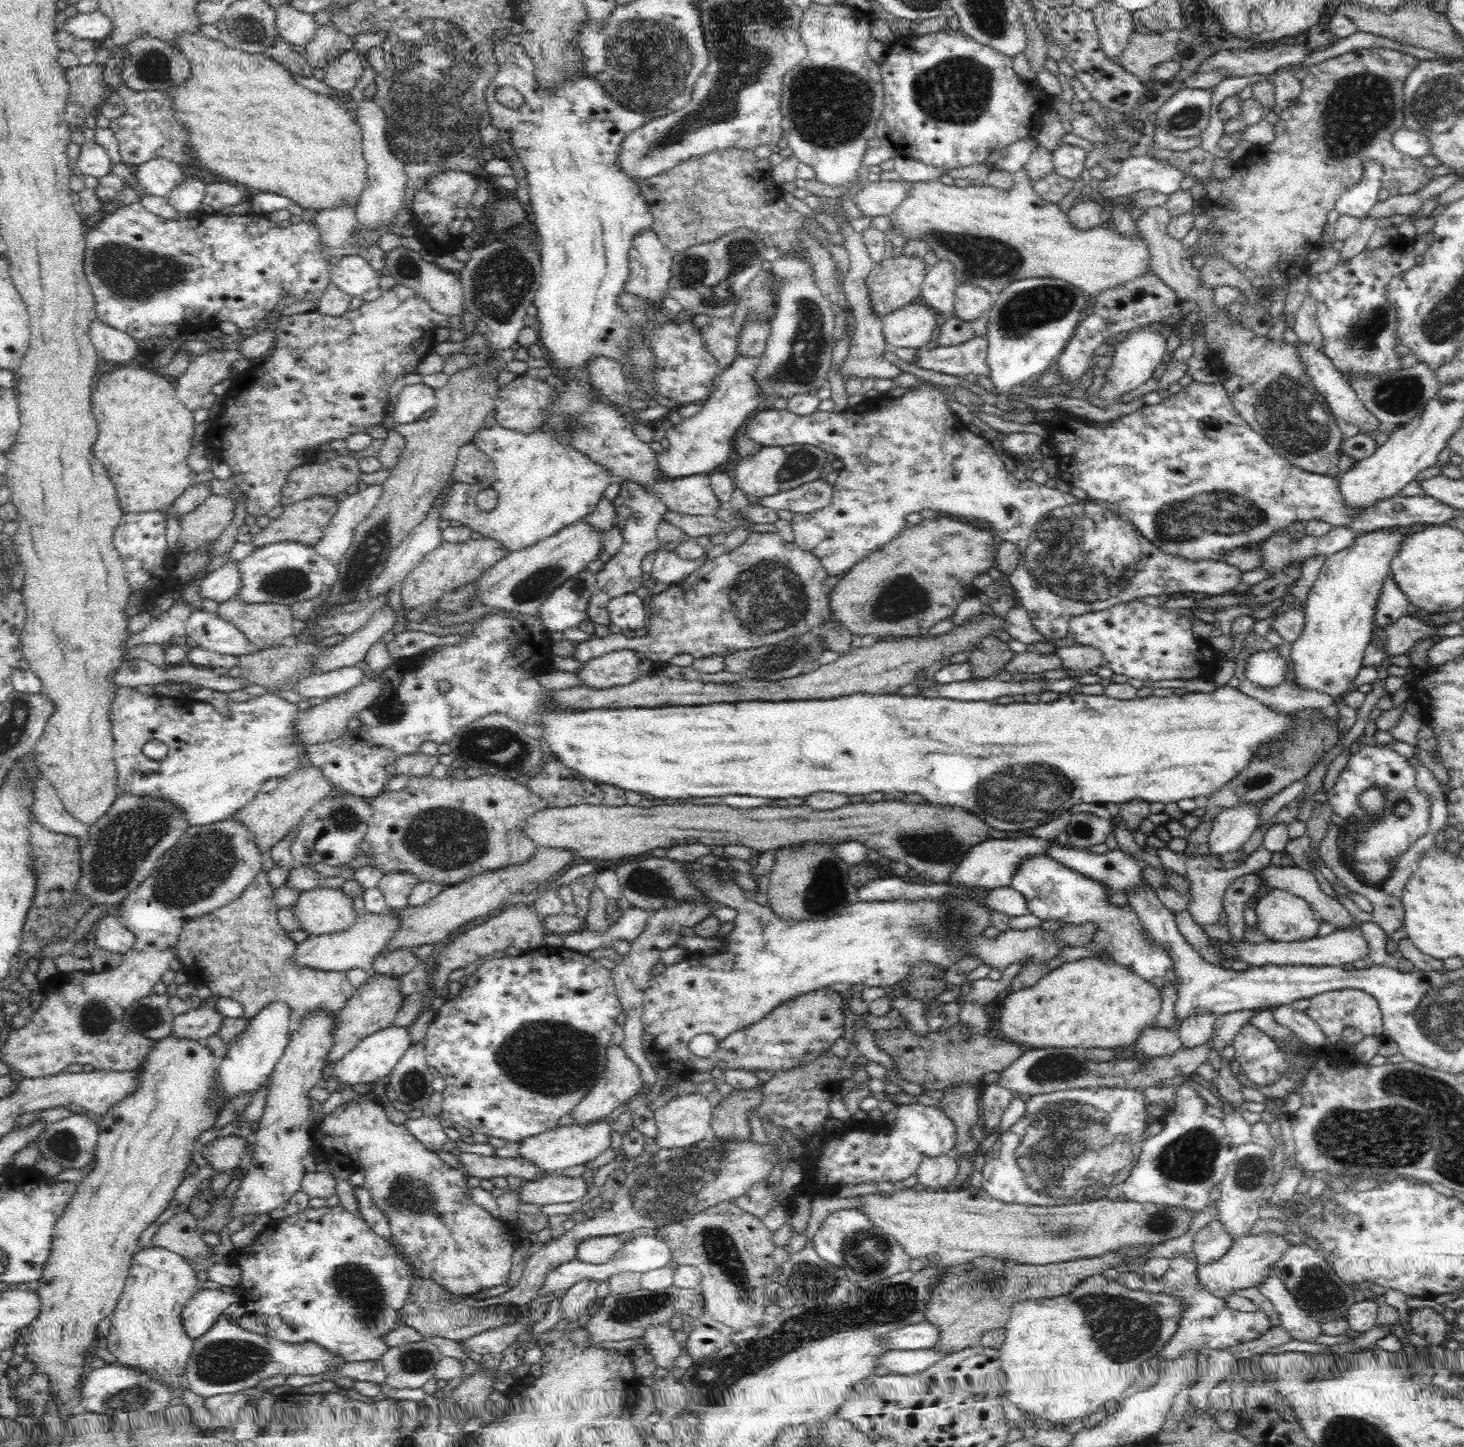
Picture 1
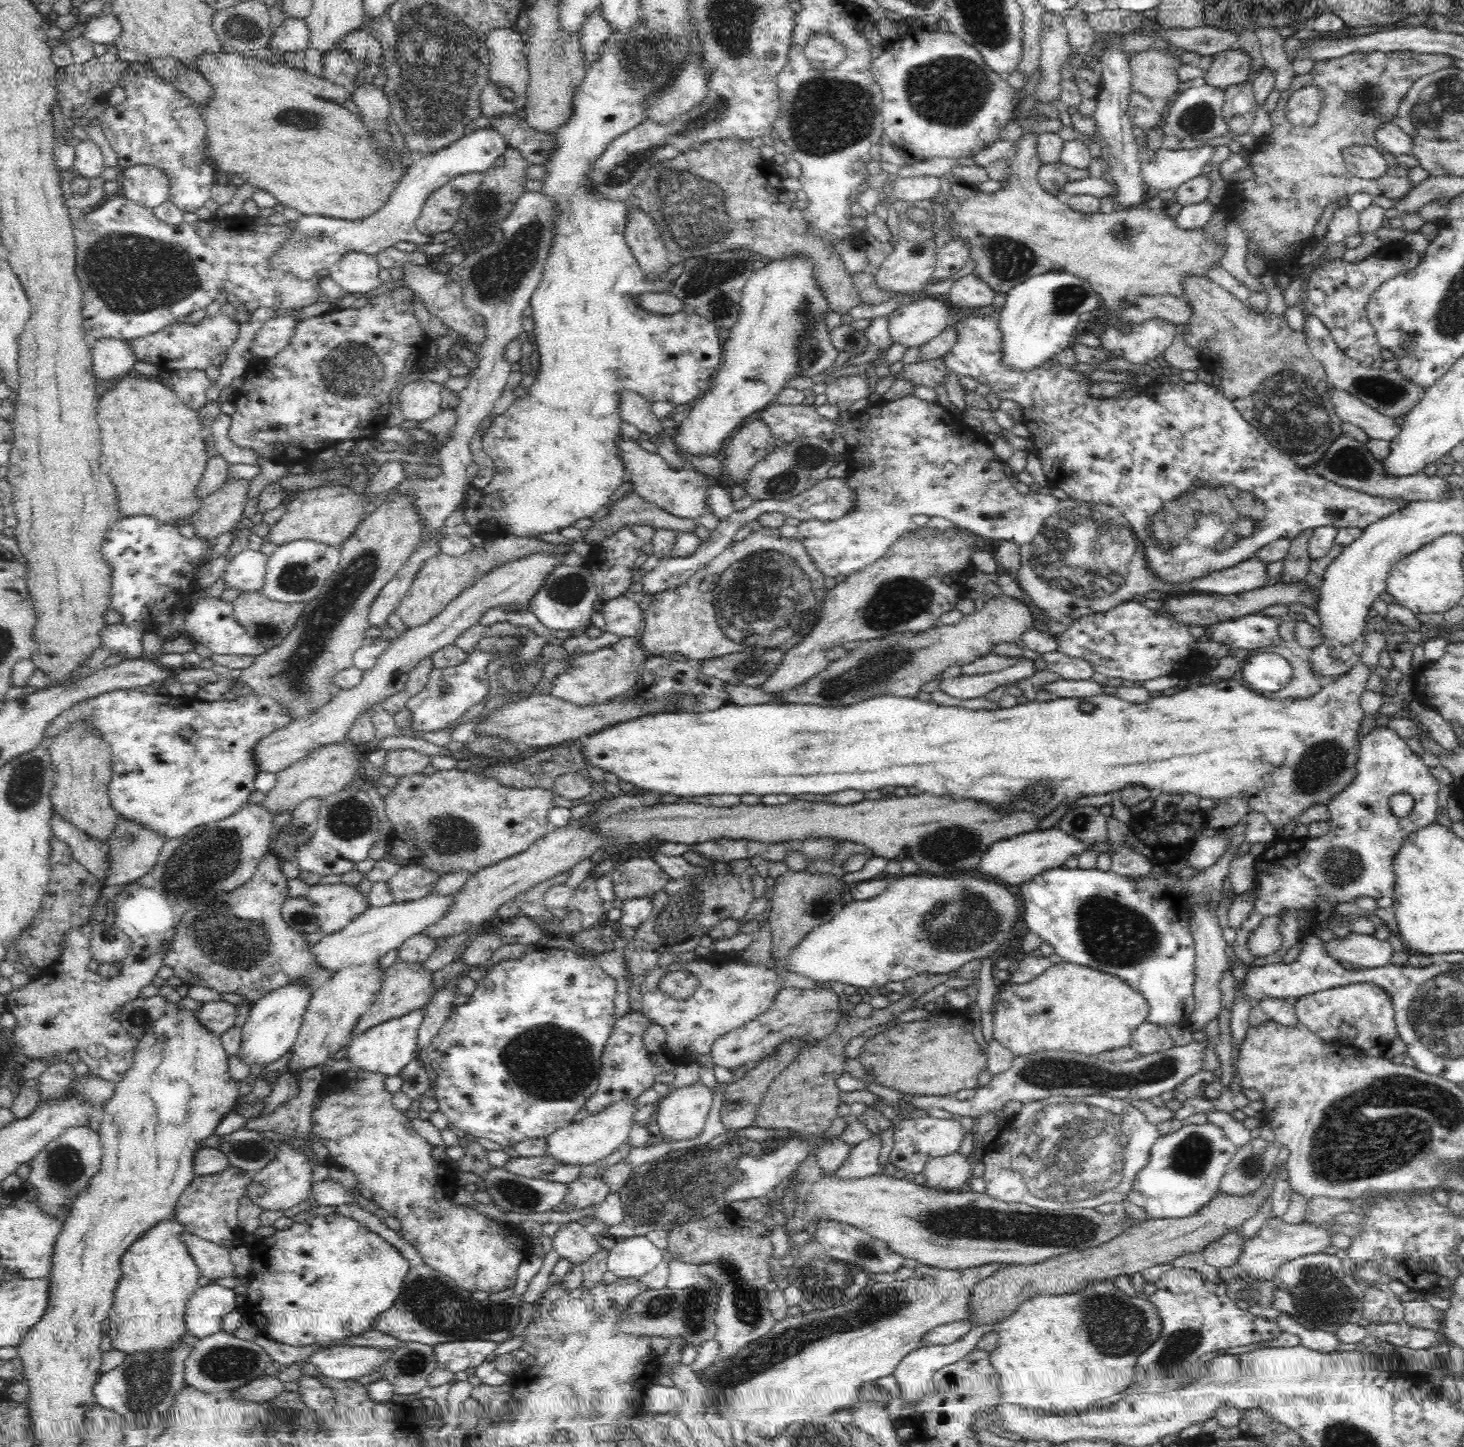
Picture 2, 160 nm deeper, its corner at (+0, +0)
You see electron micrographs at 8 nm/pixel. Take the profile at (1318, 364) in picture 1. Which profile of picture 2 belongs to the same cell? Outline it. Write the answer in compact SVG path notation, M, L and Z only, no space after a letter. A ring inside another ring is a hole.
M1329 387L1332 403L1342 423L1351 423L1364 430L1372 440L1392 442L1398 438L1402 426L1396 424L1392 418L1373 410L1354 395Z

